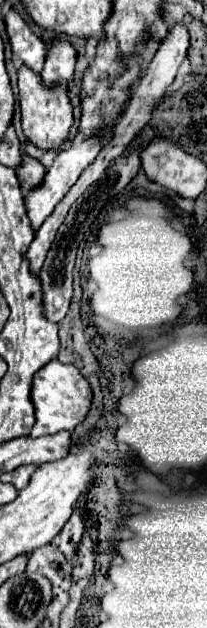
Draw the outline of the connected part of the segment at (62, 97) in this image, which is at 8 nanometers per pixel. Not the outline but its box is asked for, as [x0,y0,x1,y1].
[19,67,73,151]

